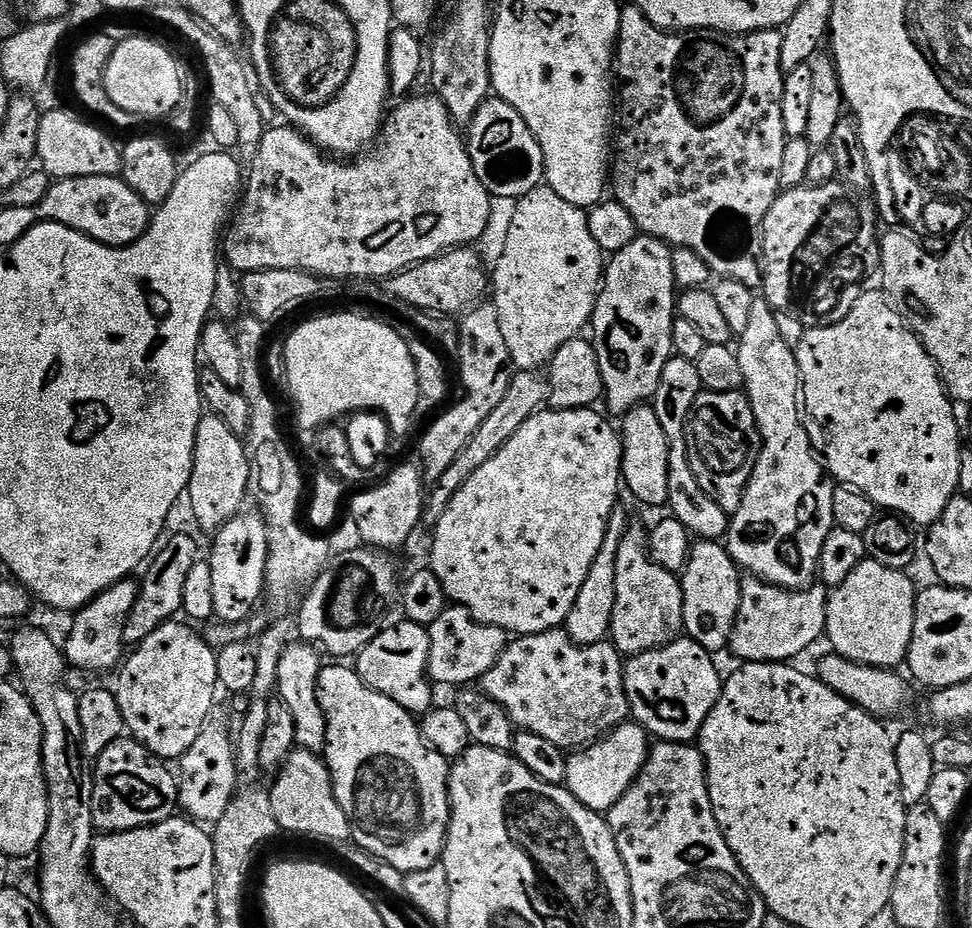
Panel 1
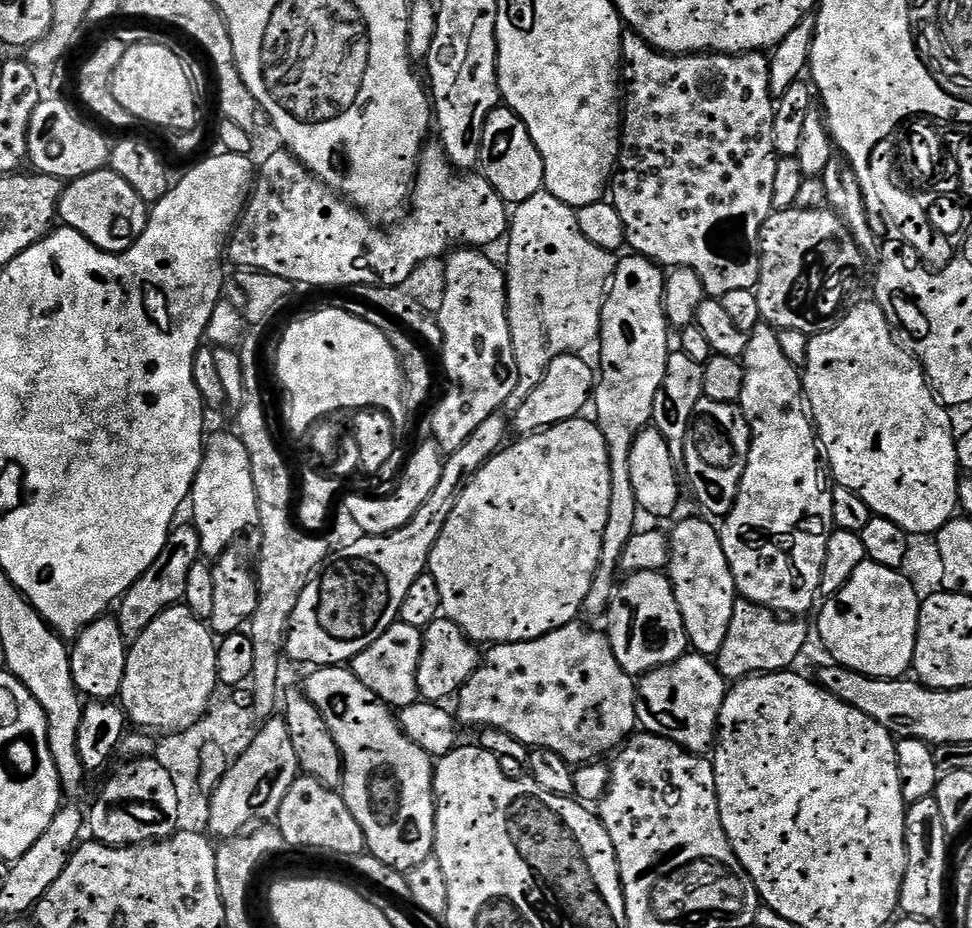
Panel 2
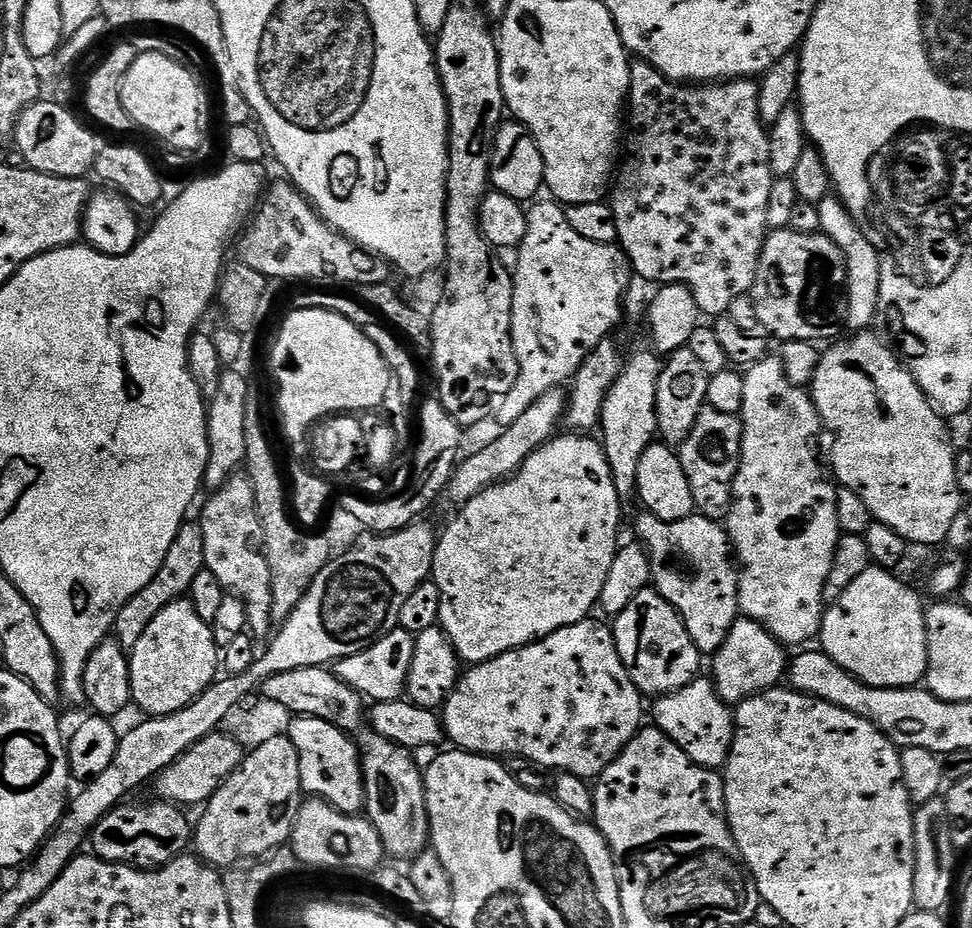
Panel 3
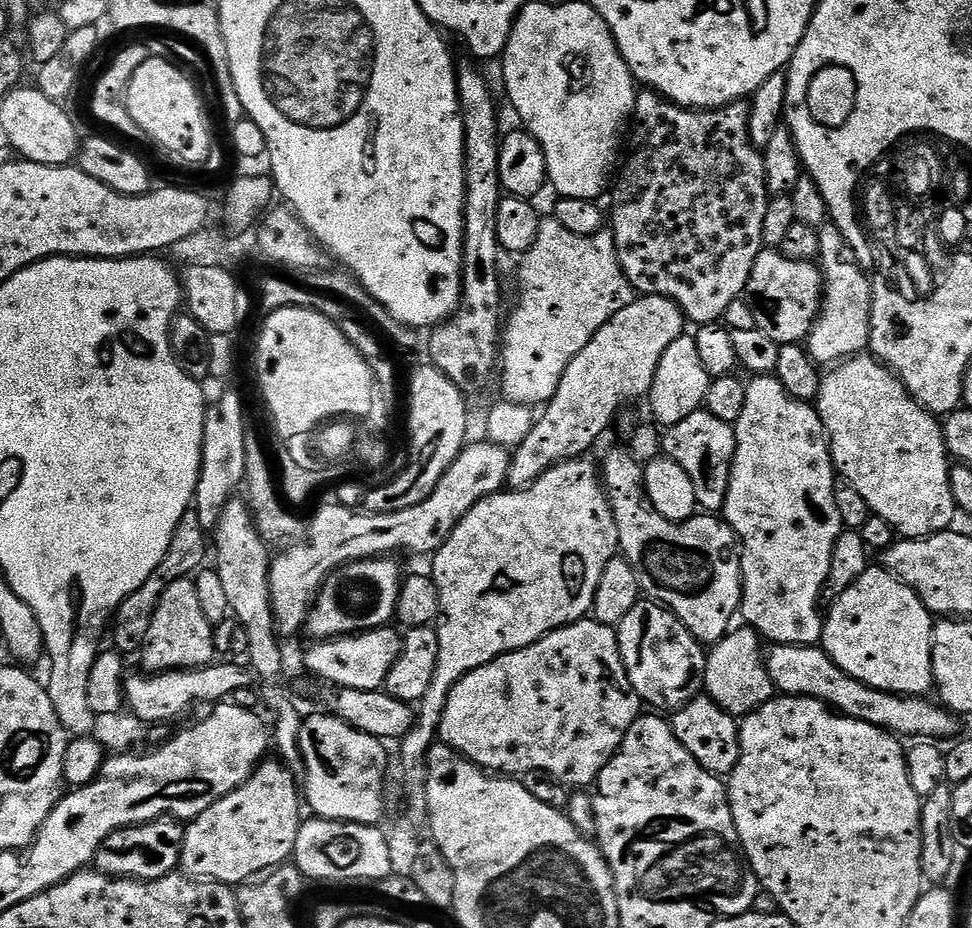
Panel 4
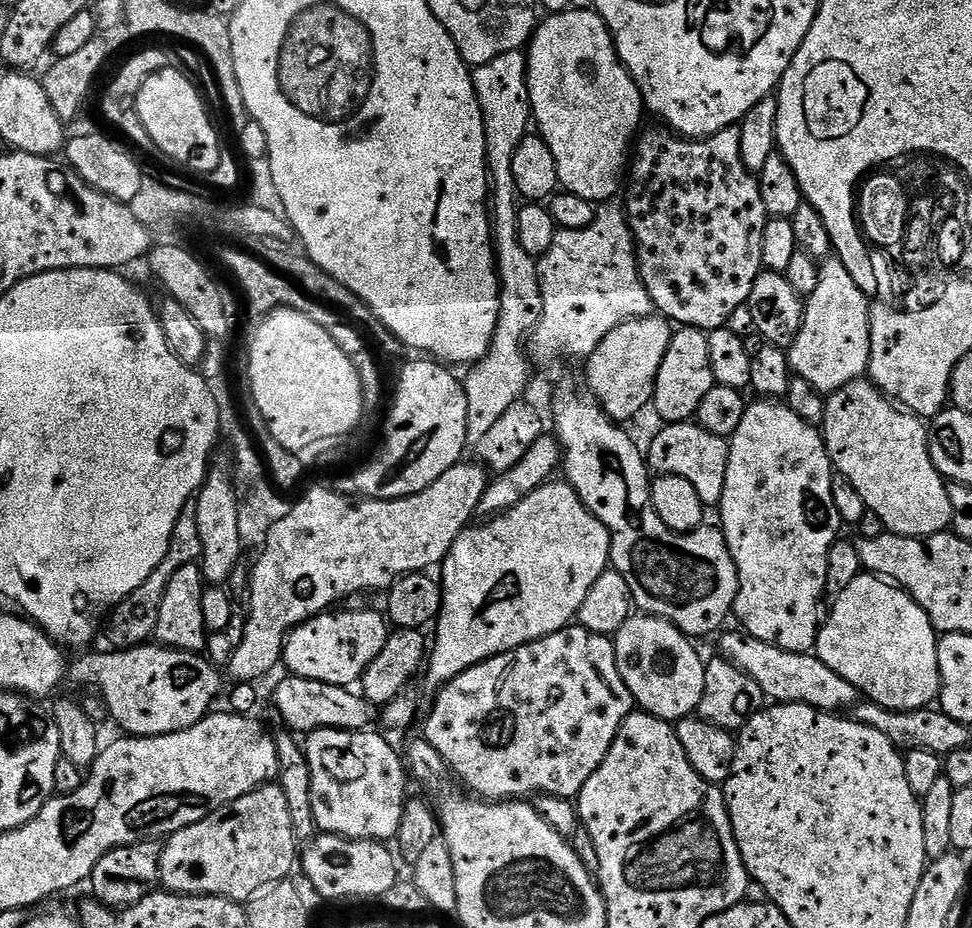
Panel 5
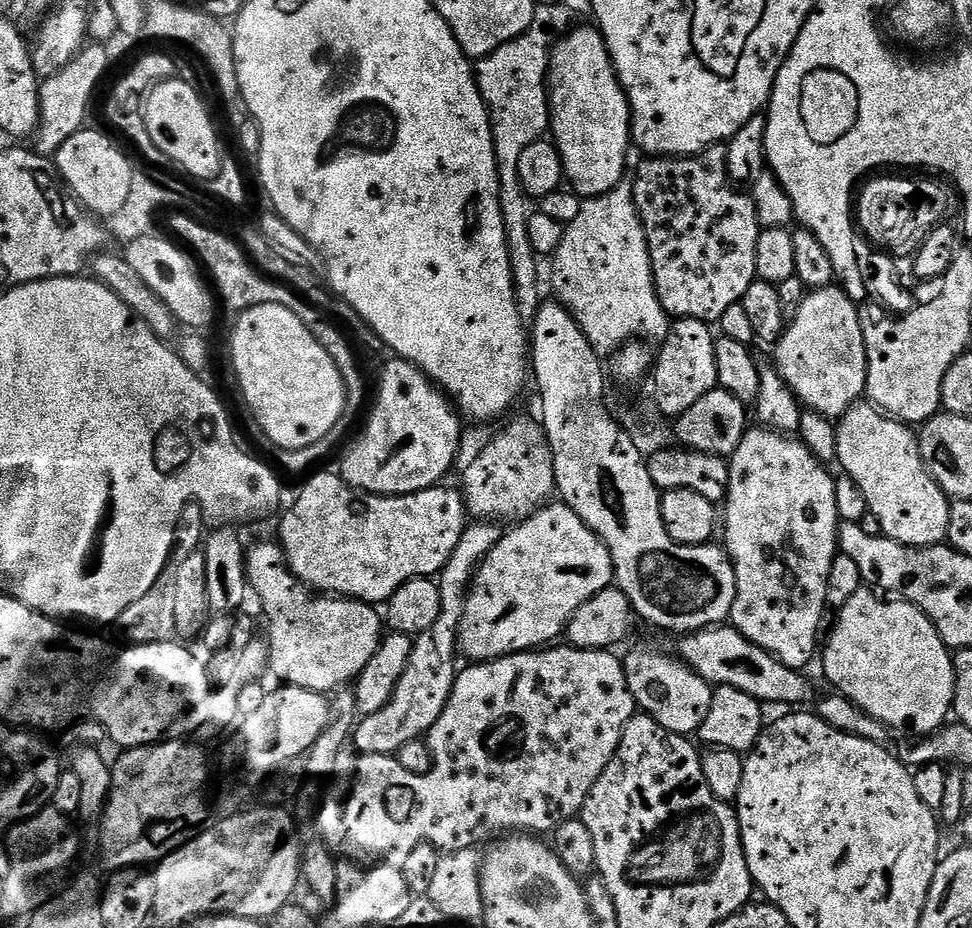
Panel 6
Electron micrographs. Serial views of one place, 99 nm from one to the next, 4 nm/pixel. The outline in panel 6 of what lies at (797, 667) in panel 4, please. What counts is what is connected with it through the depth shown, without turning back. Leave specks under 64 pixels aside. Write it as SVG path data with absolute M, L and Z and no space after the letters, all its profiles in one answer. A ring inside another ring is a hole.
M731 626L702 628L681 640L684 641L678 649L680 659L713 686L734 686L765 705L804 706L812 696L812 684L804 677L803 671L786 666L777 656L771 656L762 650L762 646L750 642Z

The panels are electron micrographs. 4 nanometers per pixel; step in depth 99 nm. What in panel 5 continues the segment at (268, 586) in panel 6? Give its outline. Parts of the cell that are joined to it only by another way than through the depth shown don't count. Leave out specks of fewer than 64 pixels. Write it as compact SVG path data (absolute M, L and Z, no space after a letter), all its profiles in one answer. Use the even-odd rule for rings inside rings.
M329 610L289 632L282 657L283 667L288 667L289 673L346 688L355 685L355 680L357 683L382 654L382 646L386 646L390 635L390 624L383 611L336 611Z

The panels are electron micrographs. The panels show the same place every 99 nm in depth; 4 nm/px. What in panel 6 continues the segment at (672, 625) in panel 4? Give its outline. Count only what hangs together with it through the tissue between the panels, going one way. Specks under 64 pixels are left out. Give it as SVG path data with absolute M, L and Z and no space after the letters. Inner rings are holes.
M636 648L623 657L626 682L635 698L639 711L655 718L666 730L679 736L691 737L699 733L706 714L710 714L713 685L680 659L679 655L659 652L656 648Z

